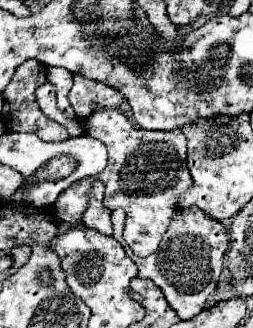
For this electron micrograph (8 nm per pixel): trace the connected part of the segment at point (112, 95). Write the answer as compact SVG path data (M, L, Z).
M74 74L74 86L68 94L68 100L76 114L90 116L90 112L98 108L118 108L122 94L106 84L88 80L82 74Z

